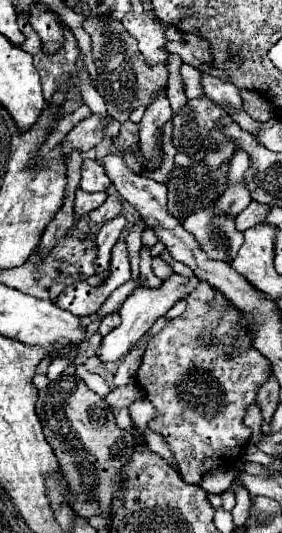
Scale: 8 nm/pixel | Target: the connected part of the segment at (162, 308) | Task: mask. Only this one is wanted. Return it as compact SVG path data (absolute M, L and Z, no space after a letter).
M174 273L174 275L170 275L166 281L162 281L162 285L156 287L156 289L146 289L146 287L136 289L136 291L124 301L124 305L120 307L122 323L102 339L102 347L100 347L98 359L100 359L102 363L110 363L110 361L122 359L122 355L126 355L126 353L130 351L130 347L154 325L154 321L160 319L174 303L178 303L180 299L186 299L186 297L194 291L194 287L198 287L198 283L200 283L198 277L182 277L182 275Z

